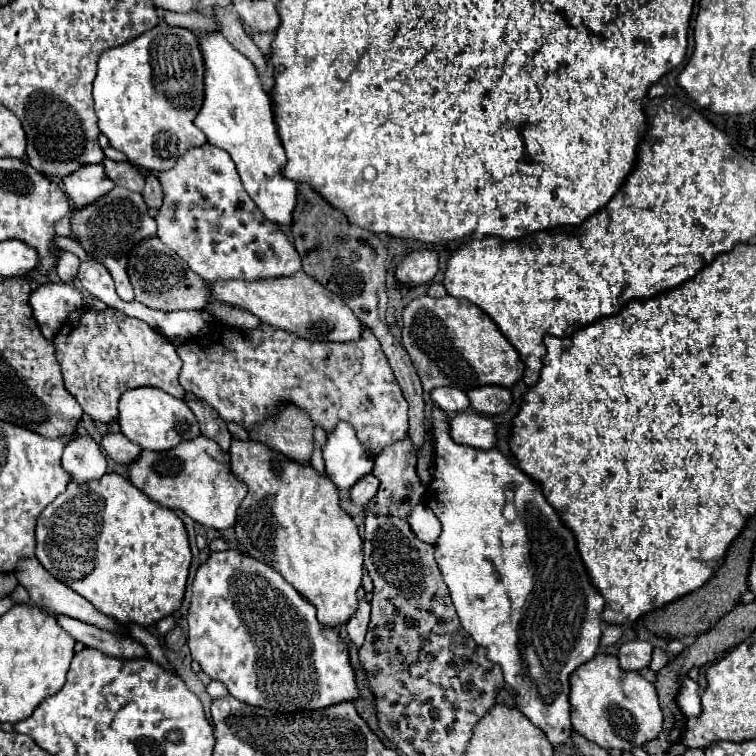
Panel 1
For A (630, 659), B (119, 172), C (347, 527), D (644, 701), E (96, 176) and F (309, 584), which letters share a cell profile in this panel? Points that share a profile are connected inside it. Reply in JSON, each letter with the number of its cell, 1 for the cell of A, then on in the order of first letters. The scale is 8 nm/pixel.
{"A":1,"B":2,"C":3,"D":4,"E":5,"F":3}

